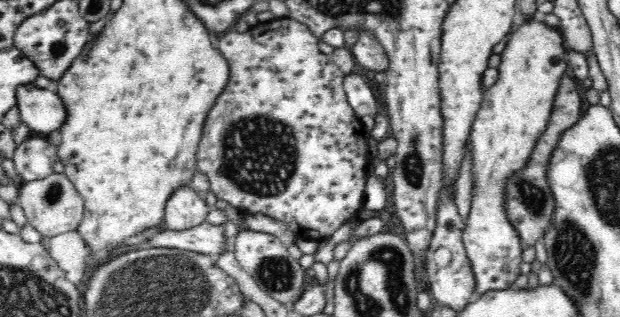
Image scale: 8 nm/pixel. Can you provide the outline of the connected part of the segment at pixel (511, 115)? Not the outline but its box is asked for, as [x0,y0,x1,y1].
[463,18,568,296]

